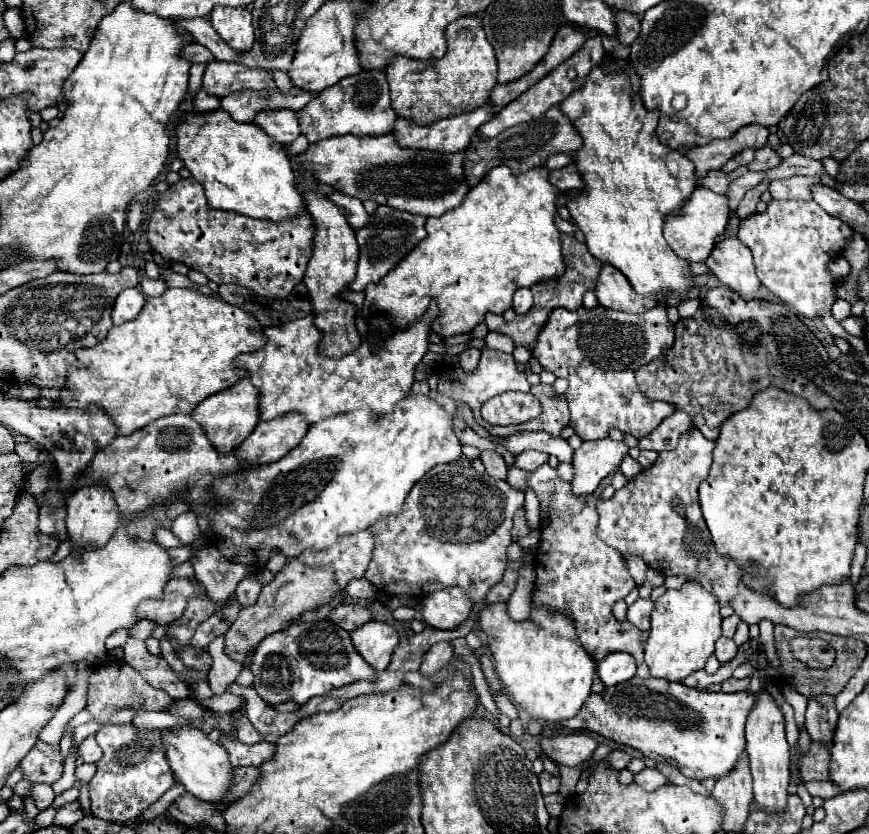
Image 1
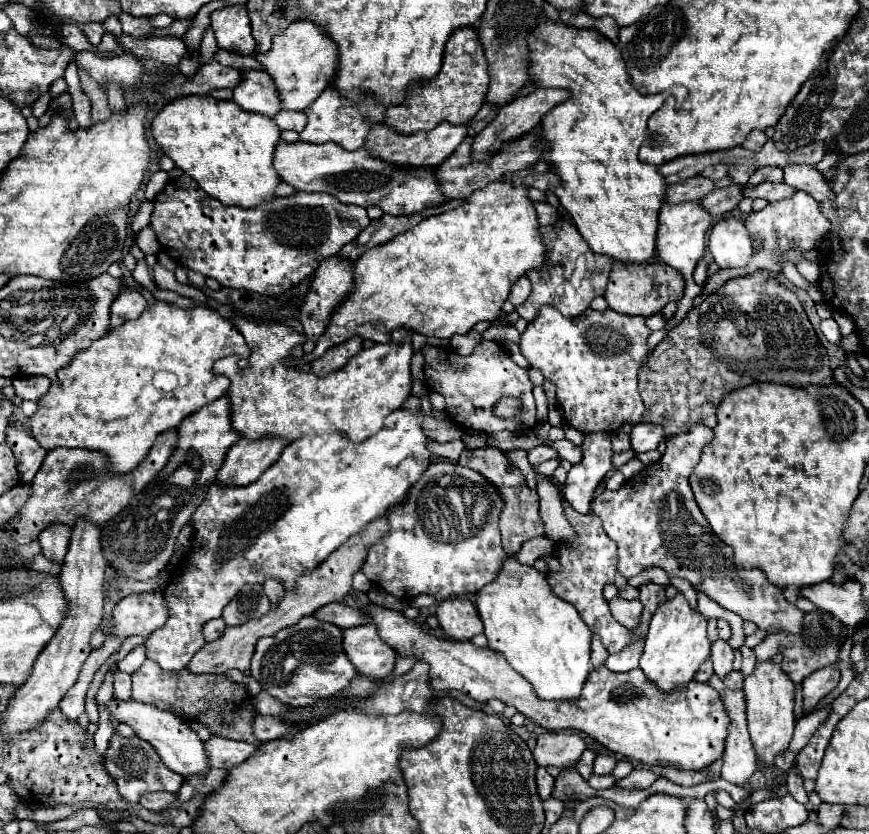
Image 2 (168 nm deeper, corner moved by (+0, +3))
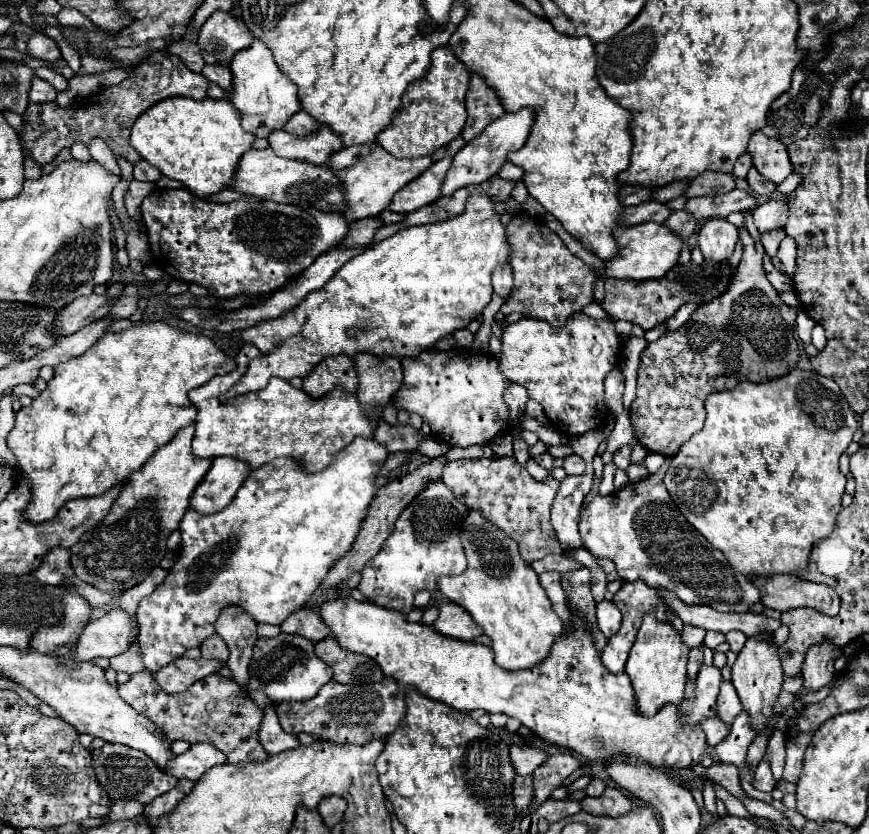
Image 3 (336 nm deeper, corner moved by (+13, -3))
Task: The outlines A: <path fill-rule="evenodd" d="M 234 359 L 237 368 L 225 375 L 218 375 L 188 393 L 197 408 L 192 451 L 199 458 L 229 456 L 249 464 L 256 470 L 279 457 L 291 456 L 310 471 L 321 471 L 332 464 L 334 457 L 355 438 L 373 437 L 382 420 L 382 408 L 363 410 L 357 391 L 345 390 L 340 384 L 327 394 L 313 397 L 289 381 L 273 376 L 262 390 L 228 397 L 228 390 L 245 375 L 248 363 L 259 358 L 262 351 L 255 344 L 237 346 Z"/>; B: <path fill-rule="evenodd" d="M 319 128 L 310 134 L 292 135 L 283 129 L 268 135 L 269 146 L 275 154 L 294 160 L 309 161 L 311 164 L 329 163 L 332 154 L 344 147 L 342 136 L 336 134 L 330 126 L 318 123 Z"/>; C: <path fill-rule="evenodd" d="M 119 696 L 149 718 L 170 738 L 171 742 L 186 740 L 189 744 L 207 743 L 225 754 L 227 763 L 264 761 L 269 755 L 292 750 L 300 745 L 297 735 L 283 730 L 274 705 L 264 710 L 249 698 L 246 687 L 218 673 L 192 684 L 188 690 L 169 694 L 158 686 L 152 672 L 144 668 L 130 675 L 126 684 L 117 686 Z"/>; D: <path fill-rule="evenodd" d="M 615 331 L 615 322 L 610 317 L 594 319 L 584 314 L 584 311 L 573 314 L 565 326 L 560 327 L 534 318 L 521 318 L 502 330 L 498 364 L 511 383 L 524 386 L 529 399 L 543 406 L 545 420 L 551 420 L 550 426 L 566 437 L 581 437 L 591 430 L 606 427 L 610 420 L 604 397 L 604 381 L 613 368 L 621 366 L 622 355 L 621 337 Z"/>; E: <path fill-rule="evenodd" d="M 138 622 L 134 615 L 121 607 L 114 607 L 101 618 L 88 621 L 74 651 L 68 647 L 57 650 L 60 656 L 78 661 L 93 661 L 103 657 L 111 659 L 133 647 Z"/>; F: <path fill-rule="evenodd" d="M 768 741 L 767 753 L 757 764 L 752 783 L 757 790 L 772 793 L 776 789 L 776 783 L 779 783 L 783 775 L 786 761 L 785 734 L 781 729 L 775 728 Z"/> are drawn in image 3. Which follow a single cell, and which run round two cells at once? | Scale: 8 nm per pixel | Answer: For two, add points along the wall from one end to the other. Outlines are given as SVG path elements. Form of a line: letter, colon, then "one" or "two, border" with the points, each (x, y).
A: one
B: one
C: two, border (264, 710), (256, 730), (256, 736), (260, 745), (269, 754)
D: one
E: one
F: two, border (765, 756), (770, 763), (772, 778), (775, 783)

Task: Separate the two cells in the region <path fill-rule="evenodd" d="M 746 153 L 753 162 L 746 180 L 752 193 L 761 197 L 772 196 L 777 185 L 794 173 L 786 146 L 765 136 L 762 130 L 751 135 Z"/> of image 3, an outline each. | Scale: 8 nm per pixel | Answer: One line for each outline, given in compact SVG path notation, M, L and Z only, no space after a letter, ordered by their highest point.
M762 130L751 135L746 153L751 155L753 167L759 174L773 184L781 184L794 173L786 146L765 136Z
M750 168L746 177L747 182L749 183L752 193L756 193L761 197L772 196L776 191L777 185L773 182L766 180L759 172L757 168Z

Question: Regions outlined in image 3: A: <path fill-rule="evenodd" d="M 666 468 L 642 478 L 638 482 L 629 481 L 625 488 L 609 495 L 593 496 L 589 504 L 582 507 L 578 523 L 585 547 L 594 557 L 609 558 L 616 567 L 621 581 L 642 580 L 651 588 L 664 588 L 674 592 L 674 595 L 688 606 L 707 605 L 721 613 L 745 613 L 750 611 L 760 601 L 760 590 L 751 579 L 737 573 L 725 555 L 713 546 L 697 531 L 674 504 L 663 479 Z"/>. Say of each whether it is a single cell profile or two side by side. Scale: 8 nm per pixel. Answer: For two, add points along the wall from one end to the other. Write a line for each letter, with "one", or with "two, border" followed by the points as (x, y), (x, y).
A: one

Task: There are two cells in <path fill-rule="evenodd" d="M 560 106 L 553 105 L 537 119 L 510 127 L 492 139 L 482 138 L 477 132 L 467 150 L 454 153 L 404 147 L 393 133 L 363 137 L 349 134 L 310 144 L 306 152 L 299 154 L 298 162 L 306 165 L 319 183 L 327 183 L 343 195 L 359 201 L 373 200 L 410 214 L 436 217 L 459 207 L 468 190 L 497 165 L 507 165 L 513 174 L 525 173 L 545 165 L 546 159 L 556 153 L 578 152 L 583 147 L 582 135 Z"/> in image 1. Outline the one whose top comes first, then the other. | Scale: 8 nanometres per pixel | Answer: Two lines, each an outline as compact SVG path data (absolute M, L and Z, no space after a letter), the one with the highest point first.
M561 104L553 105L537 119L510 127L492 139L480 137L479 132L472 136L464 159L464 171L470 188L478 184L497 165L507 165L513 174L525 173L533 167L545 165L546 159L556 153L578 152L583 147L582 135L579 135L579 131L560 106Z
M393 133L381 136L343 135L322 139L310 144L306 152L299 154L298 162L306 165L315 179L321 184L327 183L343 195L350 195L359 201L373 200L379 205L408 211L410 214L436 217L459 207L470 190L464 171L466 150L444 153L429 150L414 150L399 145Z

